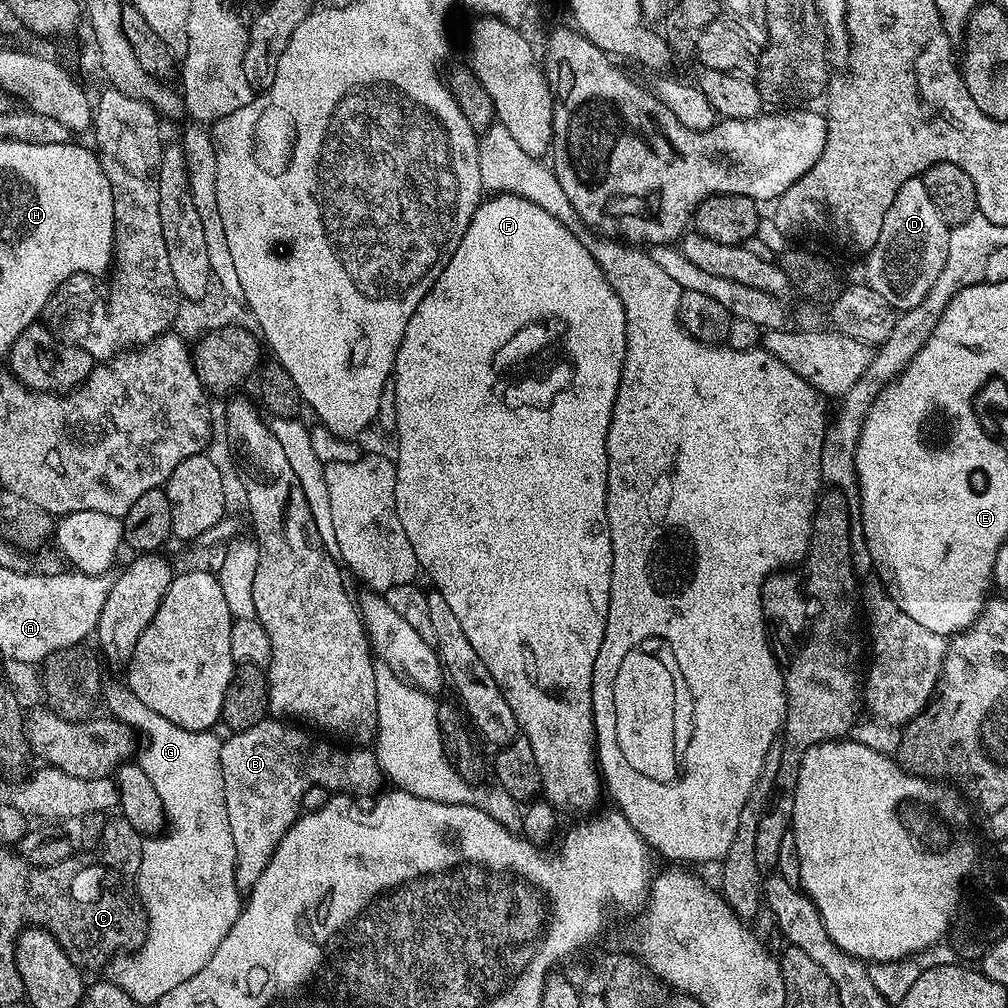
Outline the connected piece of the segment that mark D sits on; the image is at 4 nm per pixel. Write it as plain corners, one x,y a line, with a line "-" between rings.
923,179
908,180
894,194
894,202
890,202
890,210
882,218
882,234
878,234
878,242
867,253
866,283
882,294
892,308
903,310
918,306
930,294
934,282
938,282
942,266
946,266
949,231
950,225
938,214
938,206
930,202

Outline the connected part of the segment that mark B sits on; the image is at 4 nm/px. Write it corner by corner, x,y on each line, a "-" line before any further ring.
265,718
259,720
254,726
250,726
246,730
232,732
229,735
229,740
228,738
225,739
221,746
222,782
225,784
226,814
230,818
230,834
234,834
234,850
236,851
236,884
242,890
250,890
258,882
258,878
262,874
262,870
266,870
266,866
270,862
270,858
274,854
278,842
282,842
286,830
290,830
292,823
301,816
303,796
308,792
316,789
327,790
332,794
361,794
360,792
372,792
371,794
376,794
381,791
382,785
380,783
385,783
386,777
384,771
380,768
380,763
376,761
376,753
371,747
340,746
344,748
331,748
328,744
315,744
300,728
303,727
297,726
292,722
285,722
280,718

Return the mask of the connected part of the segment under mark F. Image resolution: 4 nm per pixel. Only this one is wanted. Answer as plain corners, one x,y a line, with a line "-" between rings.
492,194
481,199
472,216
458,250
450,258
446,270
434,286
418,302
418,310
402,334
396,364
390,382
397,399
396,440
396,509
398,522
414,546
420,572
432,579
431,587
446,598
450,611
458,617
466,638
486,670
490,670
502,698
514,710
521,733
530,742
540,771
543,799
556,810
573,808
587,813
602,796
602,777
596,759
596,727
592,709
592,675
610,610
610,578
612,577
612,543
606,518
608,489
608,427
612,421
614,402
622,378
626,354
624,312
616,304
616,296
604,284
604,271
596,259
578,242
578,238
554,214
534,206
521,196

